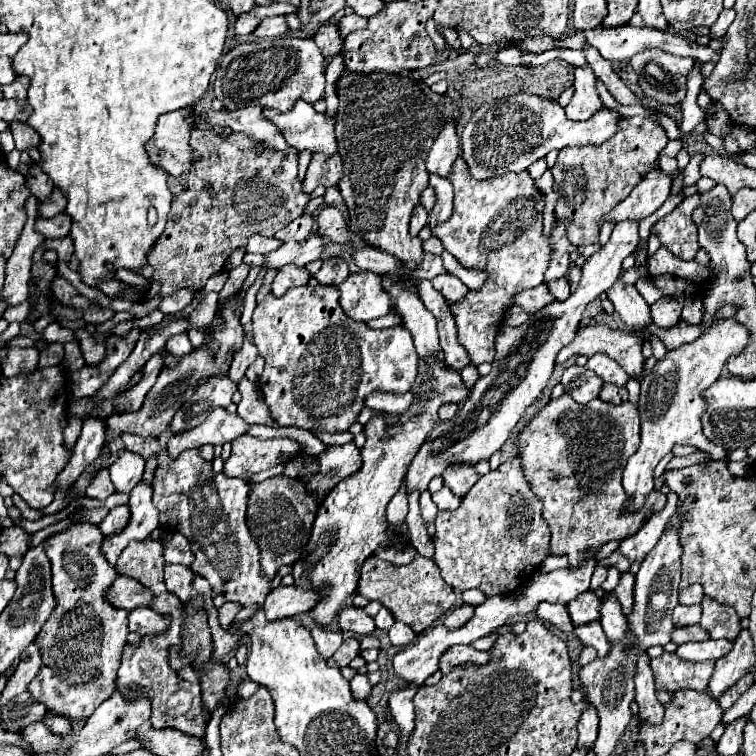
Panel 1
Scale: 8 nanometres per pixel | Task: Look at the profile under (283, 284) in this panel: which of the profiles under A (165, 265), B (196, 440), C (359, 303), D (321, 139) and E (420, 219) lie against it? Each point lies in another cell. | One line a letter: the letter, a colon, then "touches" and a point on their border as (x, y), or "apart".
A: apart
B: apart
C: apart
D: apart
E: apart

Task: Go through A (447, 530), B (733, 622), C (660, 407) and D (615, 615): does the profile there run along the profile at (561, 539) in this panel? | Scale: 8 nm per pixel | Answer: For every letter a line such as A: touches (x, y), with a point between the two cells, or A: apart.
A: touches (540, 500)
B: apart
C: touches (625, 466)
D: apart

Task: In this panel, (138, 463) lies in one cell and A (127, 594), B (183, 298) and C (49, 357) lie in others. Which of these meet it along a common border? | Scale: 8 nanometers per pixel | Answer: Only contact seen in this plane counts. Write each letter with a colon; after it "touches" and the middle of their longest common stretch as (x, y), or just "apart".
A: apart
B: apart
C: apart

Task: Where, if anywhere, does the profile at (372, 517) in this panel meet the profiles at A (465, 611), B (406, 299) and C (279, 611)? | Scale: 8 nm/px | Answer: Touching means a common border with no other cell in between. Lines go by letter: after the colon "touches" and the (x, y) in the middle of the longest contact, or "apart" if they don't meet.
A: apart
B: touches (431, 358)
C: touches (308, 587)

